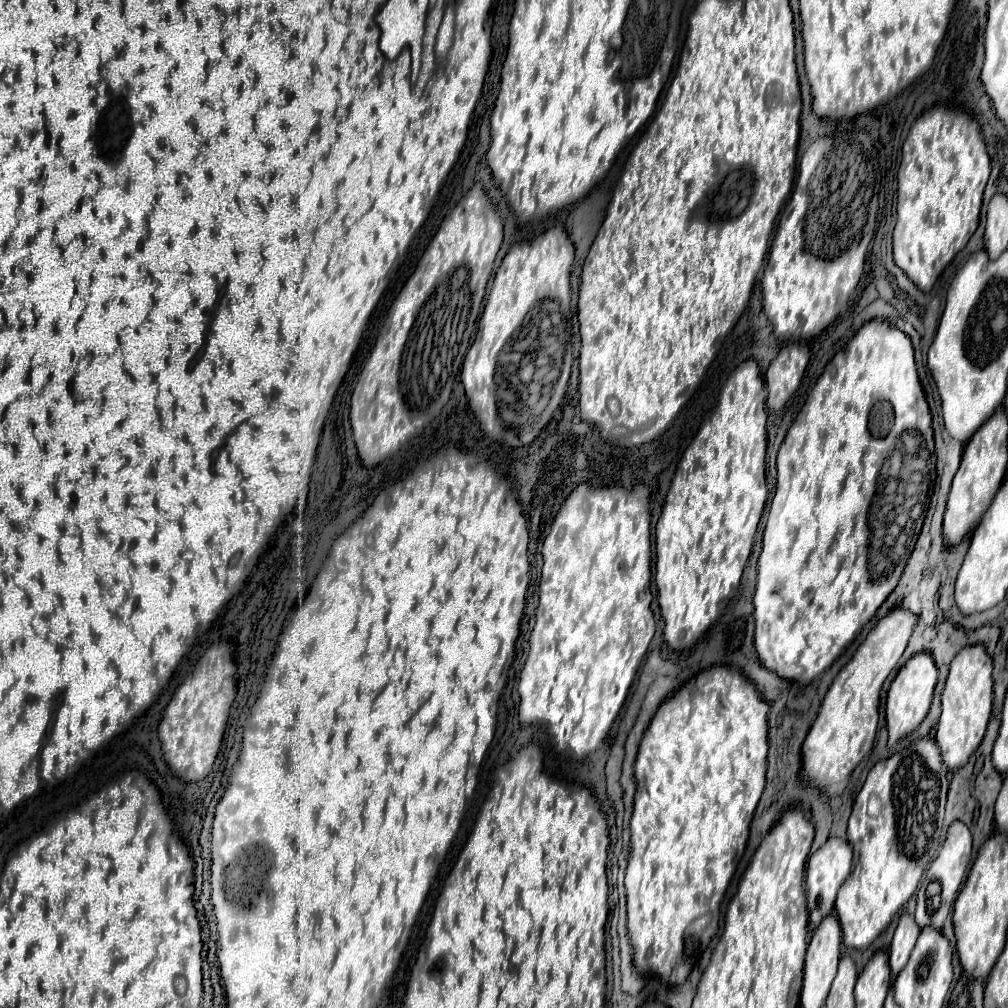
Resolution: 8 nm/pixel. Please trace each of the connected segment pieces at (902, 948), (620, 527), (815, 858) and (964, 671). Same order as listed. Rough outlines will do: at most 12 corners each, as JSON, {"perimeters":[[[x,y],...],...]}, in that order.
{"perimeters":[[[911,914],[899,918],[889,966],[897,976],[907,964],[921,928]],[[649,490],[543,544],[519,720],[581,762],[655,634]],[[831,836],[809,858],[807,912],[817,928],[851,874],[853,848]],[[963,648],[943,690],[937,746],[949,770],[979,748],[993,660]]]}

